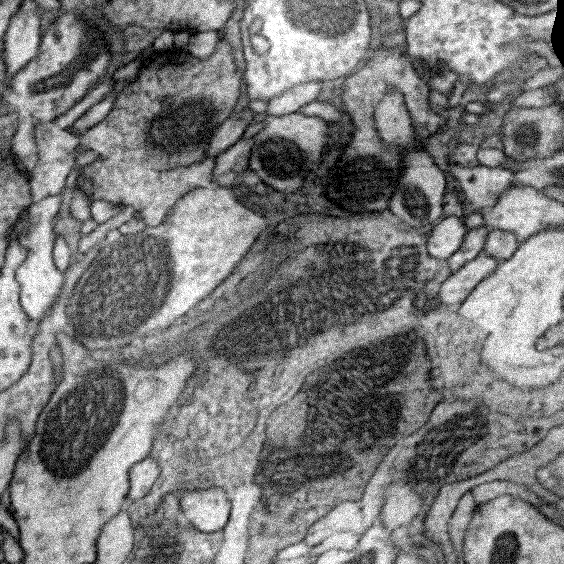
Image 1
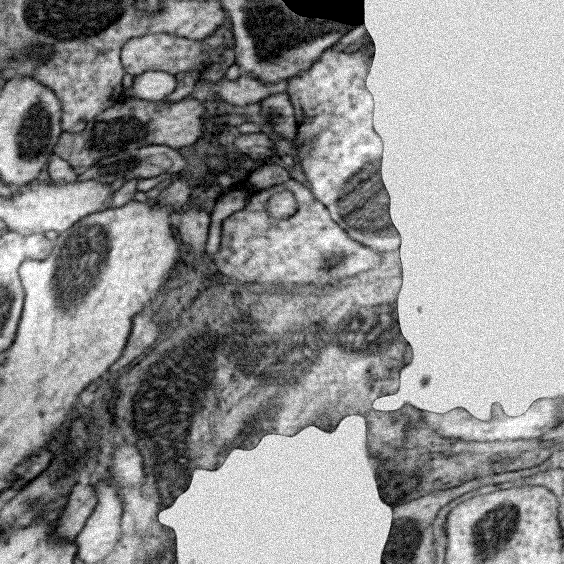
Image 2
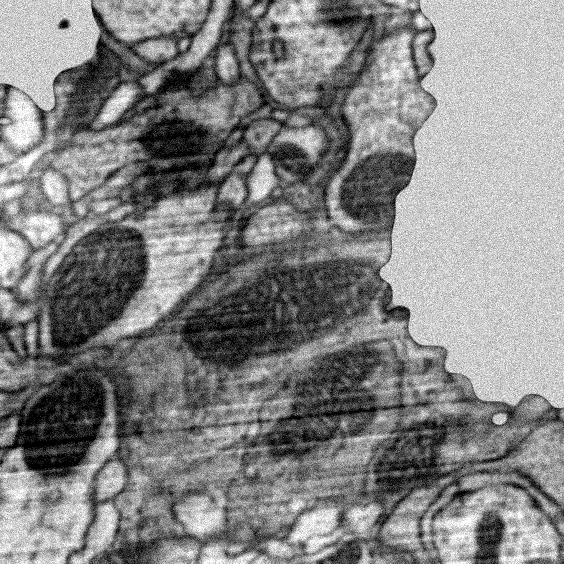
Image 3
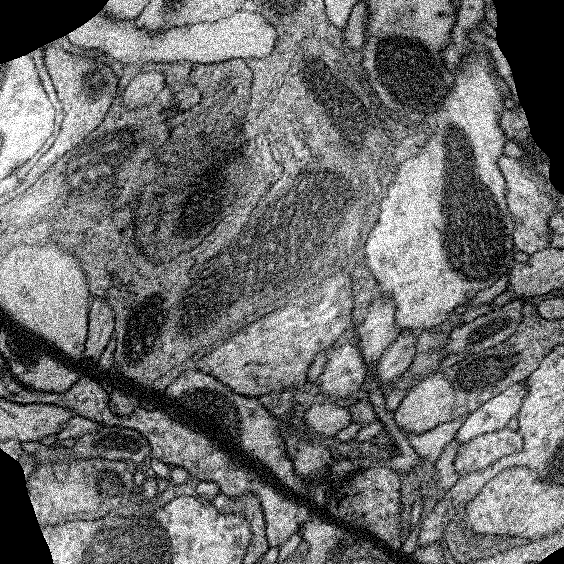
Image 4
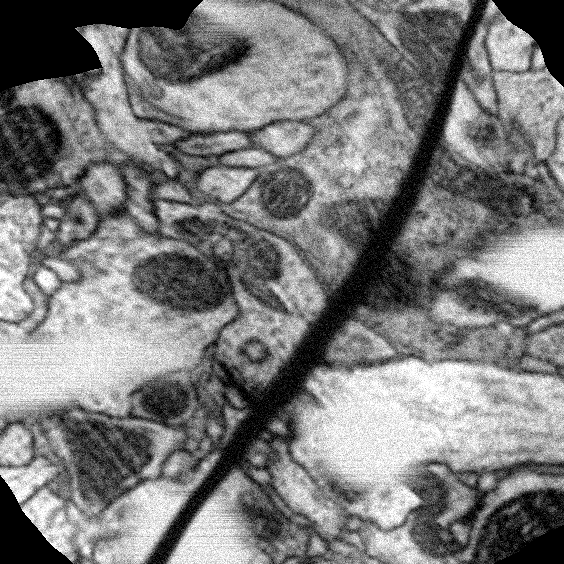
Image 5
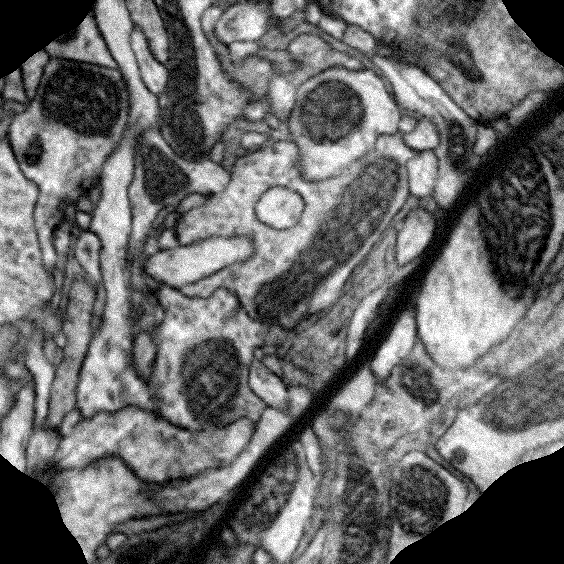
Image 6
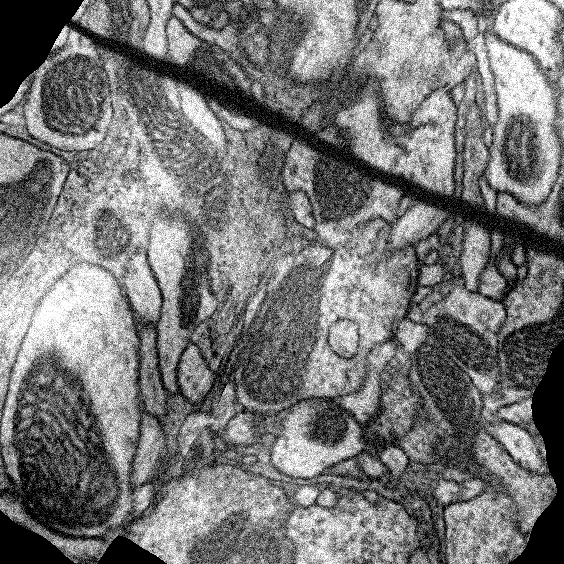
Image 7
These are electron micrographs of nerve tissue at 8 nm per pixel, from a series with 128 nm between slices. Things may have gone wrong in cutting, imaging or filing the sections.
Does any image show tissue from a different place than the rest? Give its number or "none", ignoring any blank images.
none

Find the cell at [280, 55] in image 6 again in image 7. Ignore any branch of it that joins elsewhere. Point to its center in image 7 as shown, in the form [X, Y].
[370, 463]

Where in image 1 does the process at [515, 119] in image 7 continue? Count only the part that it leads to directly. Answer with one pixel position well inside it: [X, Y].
[22, 43]

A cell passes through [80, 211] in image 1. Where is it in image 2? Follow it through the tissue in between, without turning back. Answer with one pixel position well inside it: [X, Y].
[61, 172]

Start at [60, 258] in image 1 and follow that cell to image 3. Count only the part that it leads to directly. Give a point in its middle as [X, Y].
[39, 227]

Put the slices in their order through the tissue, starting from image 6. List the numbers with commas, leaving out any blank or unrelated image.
6, 7, 5, 2, 4, 3, 1

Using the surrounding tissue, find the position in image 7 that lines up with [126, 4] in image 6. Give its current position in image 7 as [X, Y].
[539, 463]

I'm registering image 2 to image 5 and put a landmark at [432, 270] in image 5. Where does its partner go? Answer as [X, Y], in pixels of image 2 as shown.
[169, 443]

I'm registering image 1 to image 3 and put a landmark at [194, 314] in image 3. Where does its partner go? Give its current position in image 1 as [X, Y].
[212, 322]

